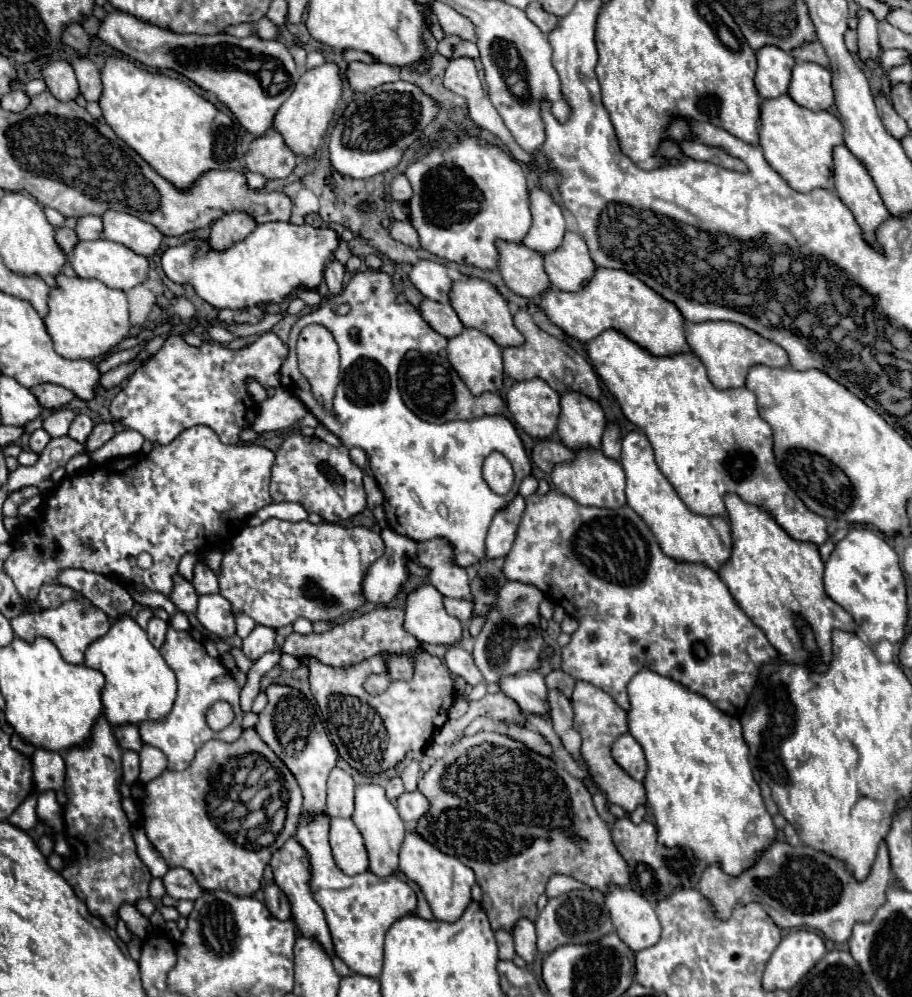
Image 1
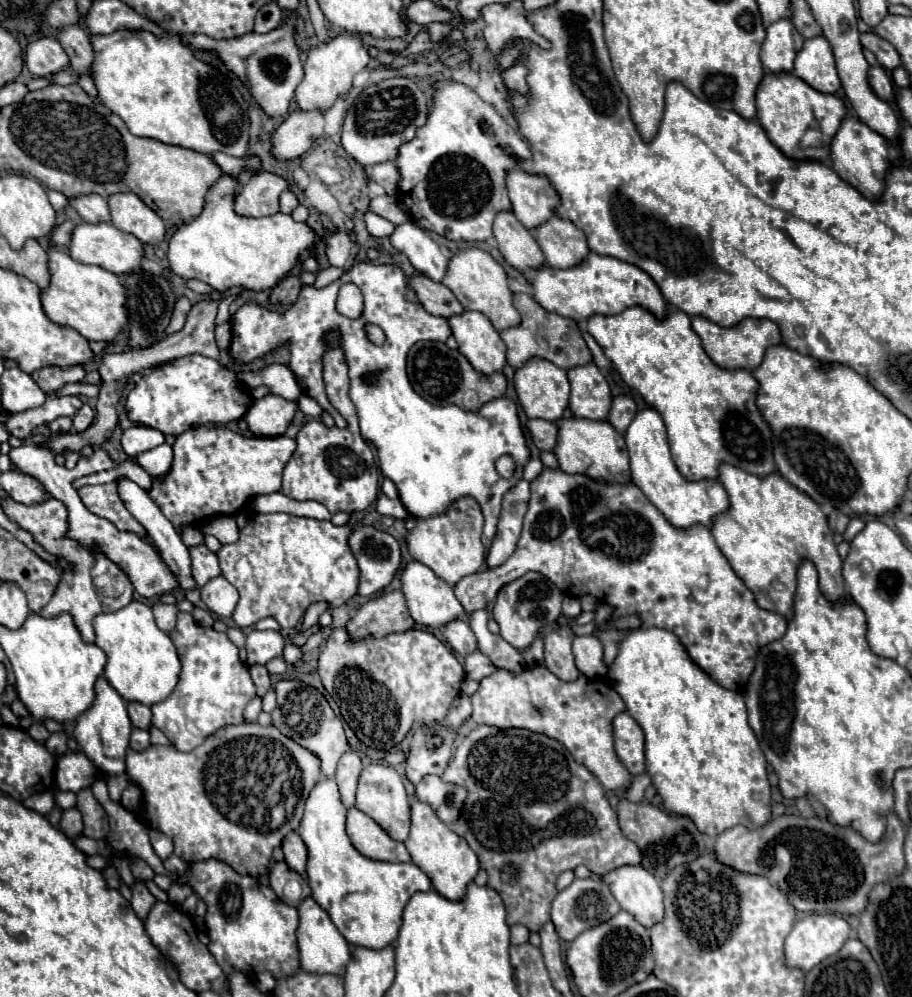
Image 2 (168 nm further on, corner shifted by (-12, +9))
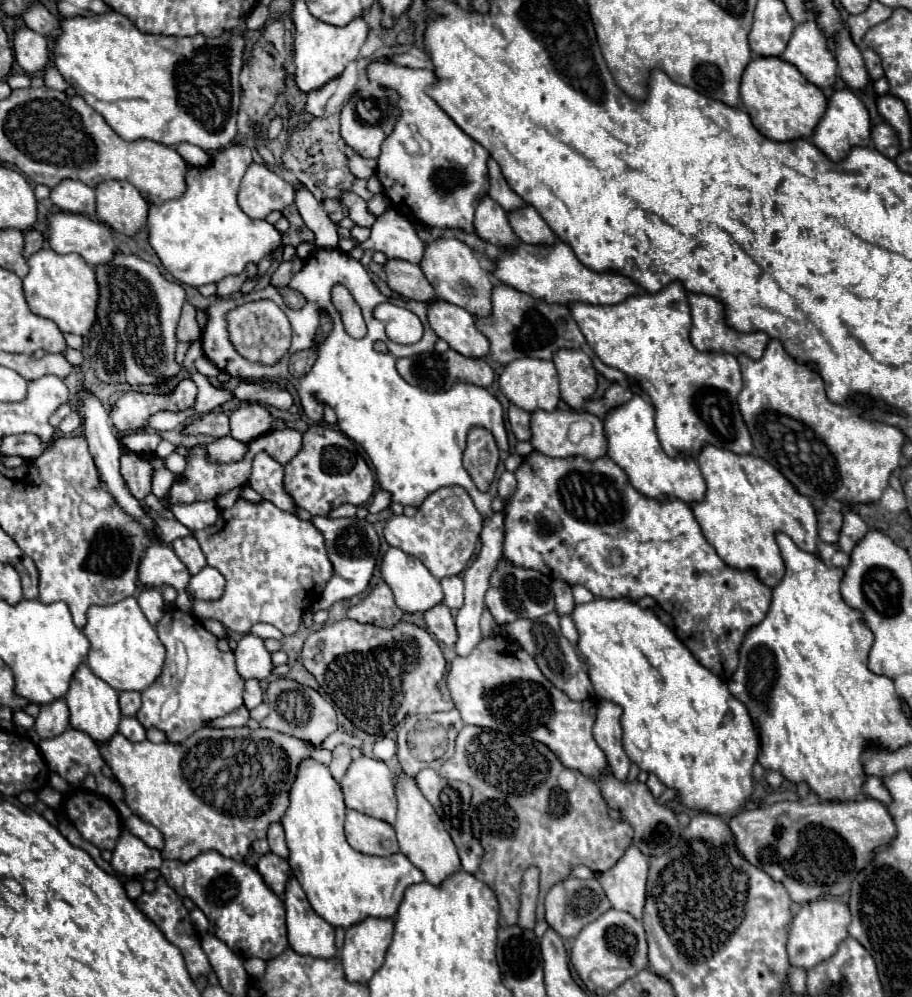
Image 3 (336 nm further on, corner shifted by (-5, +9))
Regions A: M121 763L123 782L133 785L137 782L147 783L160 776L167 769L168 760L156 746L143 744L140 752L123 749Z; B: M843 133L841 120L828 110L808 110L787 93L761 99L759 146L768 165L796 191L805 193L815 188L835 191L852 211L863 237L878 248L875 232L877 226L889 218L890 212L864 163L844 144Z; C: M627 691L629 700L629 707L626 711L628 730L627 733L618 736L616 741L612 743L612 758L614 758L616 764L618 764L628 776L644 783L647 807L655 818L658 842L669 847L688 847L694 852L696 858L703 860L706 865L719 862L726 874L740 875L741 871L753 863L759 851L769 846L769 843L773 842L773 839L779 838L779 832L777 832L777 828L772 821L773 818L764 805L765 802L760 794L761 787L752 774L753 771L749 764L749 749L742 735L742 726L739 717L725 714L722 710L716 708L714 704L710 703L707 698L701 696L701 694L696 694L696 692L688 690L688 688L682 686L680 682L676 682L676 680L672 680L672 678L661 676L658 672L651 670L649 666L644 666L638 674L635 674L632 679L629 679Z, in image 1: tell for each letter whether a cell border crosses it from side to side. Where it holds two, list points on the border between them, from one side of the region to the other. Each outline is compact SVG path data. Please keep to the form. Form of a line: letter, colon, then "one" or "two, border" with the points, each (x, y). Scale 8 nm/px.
A: two, border (137, 752), (139, 757), (138, 781)
B: two, border (843, 143), (836, 145), (831, 150), (831, 176), (835, 190)
C: two, border (627, 733), (635, 739), (645, 757), (646, 769), (642, 778), (643, 781)

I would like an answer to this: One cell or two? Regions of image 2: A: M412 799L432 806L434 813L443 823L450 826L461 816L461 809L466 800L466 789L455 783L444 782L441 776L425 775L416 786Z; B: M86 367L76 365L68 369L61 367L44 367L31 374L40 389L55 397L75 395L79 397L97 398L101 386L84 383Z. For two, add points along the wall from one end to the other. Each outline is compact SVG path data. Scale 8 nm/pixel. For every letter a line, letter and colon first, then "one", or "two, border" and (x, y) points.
A: one
B: two, border (83, 382), (67, 382), (54, 393)

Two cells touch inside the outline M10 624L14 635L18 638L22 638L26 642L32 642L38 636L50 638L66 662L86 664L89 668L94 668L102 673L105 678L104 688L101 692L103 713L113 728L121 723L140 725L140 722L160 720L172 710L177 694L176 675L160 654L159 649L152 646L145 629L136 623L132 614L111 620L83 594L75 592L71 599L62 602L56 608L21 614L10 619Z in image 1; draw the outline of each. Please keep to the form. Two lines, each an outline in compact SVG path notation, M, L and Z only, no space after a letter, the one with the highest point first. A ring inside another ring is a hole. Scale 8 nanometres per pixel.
M80 592L62 602L56 608L47 608L43 611L27 612L10 619L14 635L18 638L32 642L38 636L50 638L66 662L70 664L83 664L85 662L85 651L96 638L104 636L110 630L111 619L100 608L94 606L88 598Z
M132 614L111 621L110 630L86 648L83 664L98 670L105 678L101 692L103 713L113 728L121 723L140 725L140 722L160 720L174 706L176 675Z

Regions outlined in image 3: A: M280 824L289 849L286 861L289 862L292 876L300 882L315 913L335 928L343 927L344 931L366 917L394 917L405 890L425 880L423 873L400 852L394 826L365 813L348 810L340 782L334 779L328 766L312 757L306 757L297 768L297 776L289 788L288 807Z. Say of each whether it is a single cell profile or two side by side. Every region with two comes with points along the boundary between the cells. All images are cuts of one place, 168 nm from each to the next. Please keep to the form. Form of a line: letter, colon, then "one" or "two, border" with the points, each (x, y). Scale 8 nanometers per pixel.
A: two, border (348, 810), (343, 821), (343, 832), (346, 840), (355, 849), (373, 855), (399, 852)

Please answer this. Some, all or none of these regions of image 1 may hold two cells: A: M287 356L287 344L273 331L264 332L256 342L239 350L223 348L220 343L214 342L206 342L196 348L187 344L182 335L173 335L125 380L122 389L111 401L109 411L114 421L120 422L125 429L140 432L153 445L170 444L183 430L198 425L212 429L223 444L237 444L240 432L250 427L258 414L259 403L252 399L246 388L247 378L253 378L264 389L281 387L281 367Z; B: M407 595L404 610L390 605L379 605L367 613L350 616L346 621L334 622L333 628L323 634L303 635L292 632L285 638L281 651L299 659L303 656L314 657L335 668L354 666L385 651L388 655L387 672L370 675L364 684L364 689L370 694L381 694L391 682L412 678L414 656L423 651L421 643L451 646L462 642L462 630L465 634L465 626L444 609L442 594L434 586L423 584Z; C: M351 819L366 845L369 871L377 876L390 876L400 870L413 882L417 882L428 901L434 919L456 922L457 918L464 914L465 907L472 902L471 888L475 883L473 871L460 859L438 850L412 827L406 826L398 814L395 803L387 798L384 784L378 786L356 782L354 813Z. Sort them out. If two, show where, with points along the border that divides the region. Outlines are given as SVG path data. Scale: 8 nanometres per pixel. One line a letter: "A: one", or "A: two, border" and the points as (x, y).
A: one
B: two, border (403, 610), (404, 619), (402, 625), (420, 643)
C: two, border (408, 827), (398, 850), (399, 869)

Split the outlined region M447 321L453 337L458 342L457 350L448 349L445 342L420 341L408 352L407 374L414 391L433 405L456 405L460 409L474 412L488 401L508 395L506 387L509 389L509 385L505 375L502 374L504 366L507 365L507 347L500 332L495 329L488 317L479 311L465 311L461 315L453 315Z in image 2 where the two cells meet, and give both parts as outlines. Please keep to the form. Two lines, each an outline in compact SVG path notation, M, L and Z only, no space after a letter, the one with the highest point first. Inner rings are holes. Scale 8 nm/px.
M465 311L447 319L458 349L480 374L502 373L507 347L500 332L479 311Z
M416 342L408 352L407 374L414 391L433 405L456 405L460 409L476 411L481 405L508 395L509 389L502 373L480 374L459 350L448 349L445 342Z

